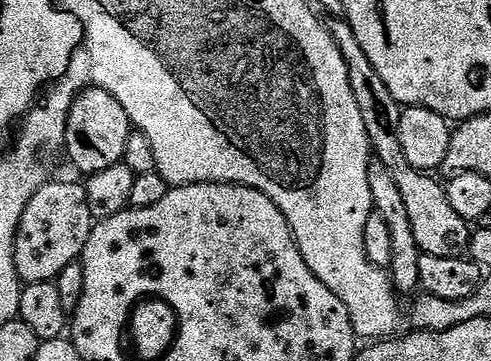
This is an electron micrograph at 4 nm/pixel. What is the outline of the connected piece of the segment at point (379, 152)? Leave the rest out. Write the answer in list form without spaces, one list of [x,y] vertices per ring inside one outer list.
[[[331,17],[326,20],[327,31],[333,37],[337,49],[341,49],[341,57],[345,57],[345,65],[349,69],[349,83],[353,85],[353,95],[357,97],[357,109],[361,109],[361,121],[365,121],[365,133],[369,133],[369,141],[373,148],[374,158],[380,159],[393,173],[393,181],[397,181],[397,189],[401,189],[401,197],[405,201],[405,210],[409,213],[409,221],[413,224],[413,238],[417,241],[420,252],[433,257],[460,257],[470,248],[472,228],[468,220],[463,219],[449,205],[446,186],[438,183],[430,174],[413,169],[409,161],[405,161],[405,153],[401,153],[401,113],[403,107],[393,93],[381,81],[377,69],[369,62],[365,49],[357,41],[353,29],[346,18]]]

